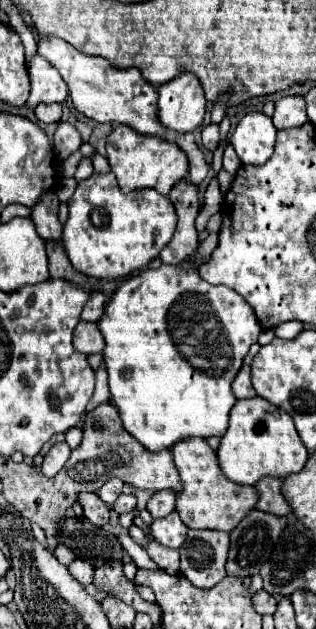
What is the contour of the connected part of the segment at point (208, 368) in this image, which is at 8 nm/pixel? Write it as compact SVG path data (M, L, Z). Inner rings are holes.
M159 266L157 270L145 270L145 272L137 272L133 276L129 276L119 288L117 292L111 296L111 300L105 306L105 316L99 320L99 328L105 336L105 364L107 364L107 372L109 372L109 388L111 388L111 402L117 406L121 418L123 418L123 426L125 430L139 442L143 444L149 452L159 452L159 450L171 450L177 442L185 440L185 438L211 438L211 436L223 436L229 424L229 410L233 408L233 404L237 402L237 398L233 396L231 390L231 382L235 380L237 372L243 366L243 358L247 356L251 344L257 342L259 334L261 334L261 326L257 324L257 318L253 316L253 308L249 308L249 304L245 304L245 300L241 300L241 296L237 296L237 292L225 288L225 286L213 286L207 284L205 280L201 280L199 272L189 266L189 268L179 268L179 266ZM129 366L133 370L131 380L123 378L123 368Z

